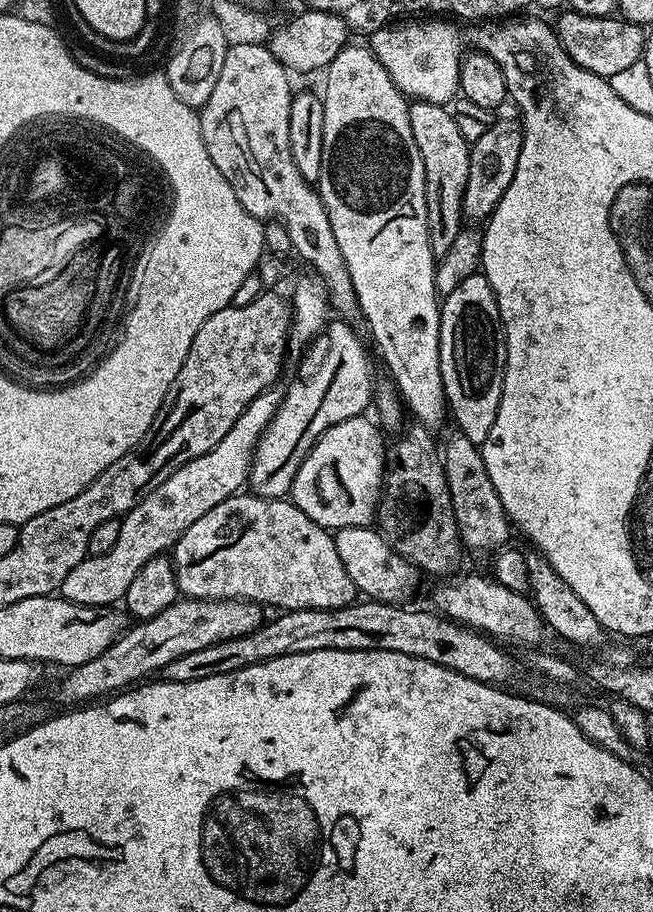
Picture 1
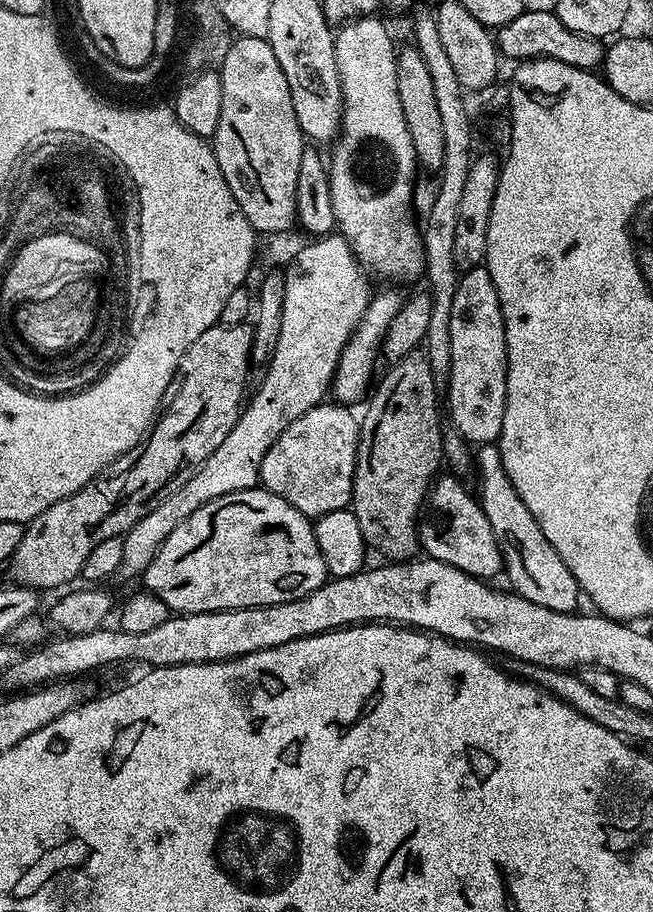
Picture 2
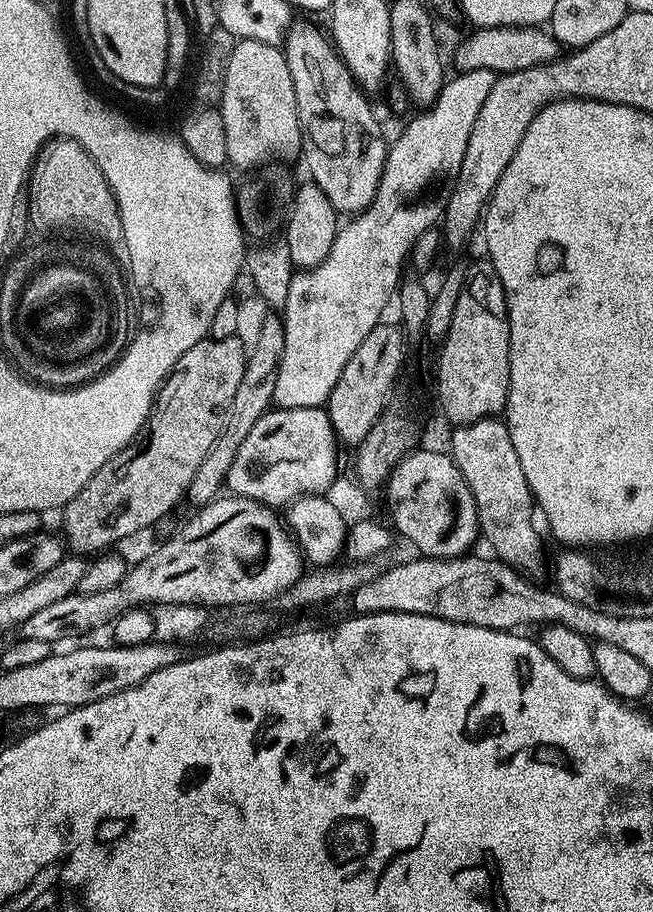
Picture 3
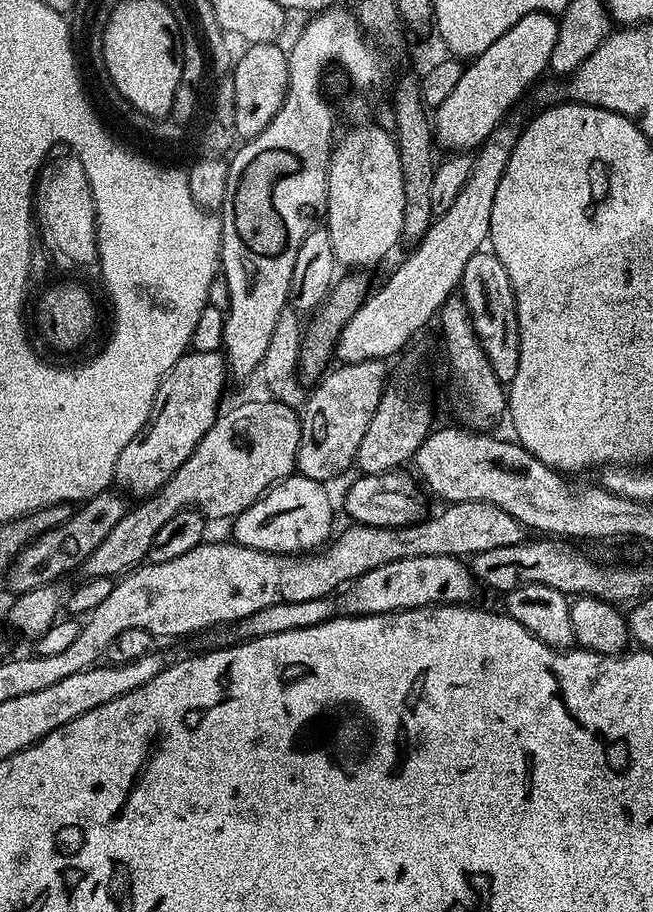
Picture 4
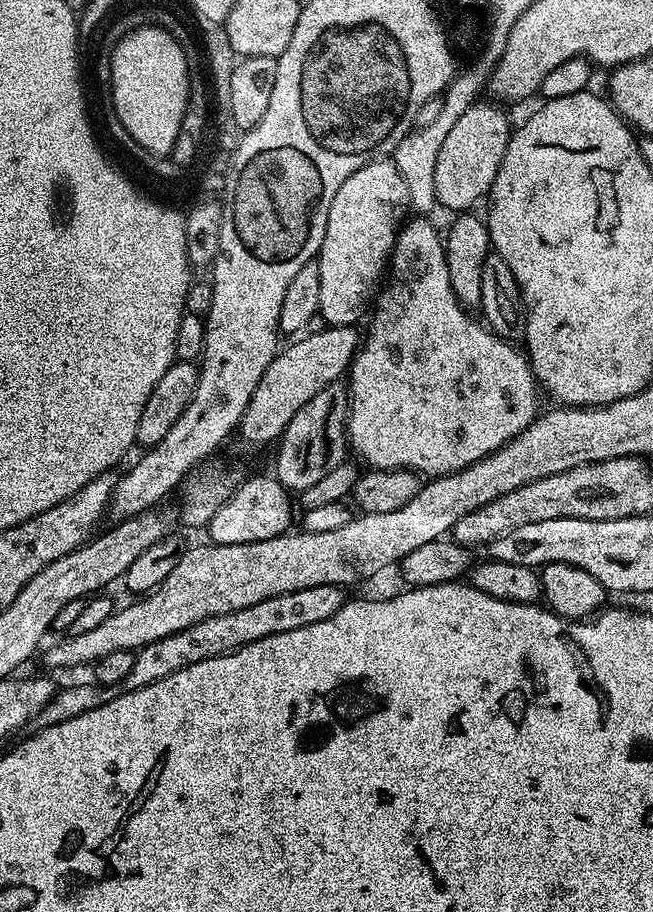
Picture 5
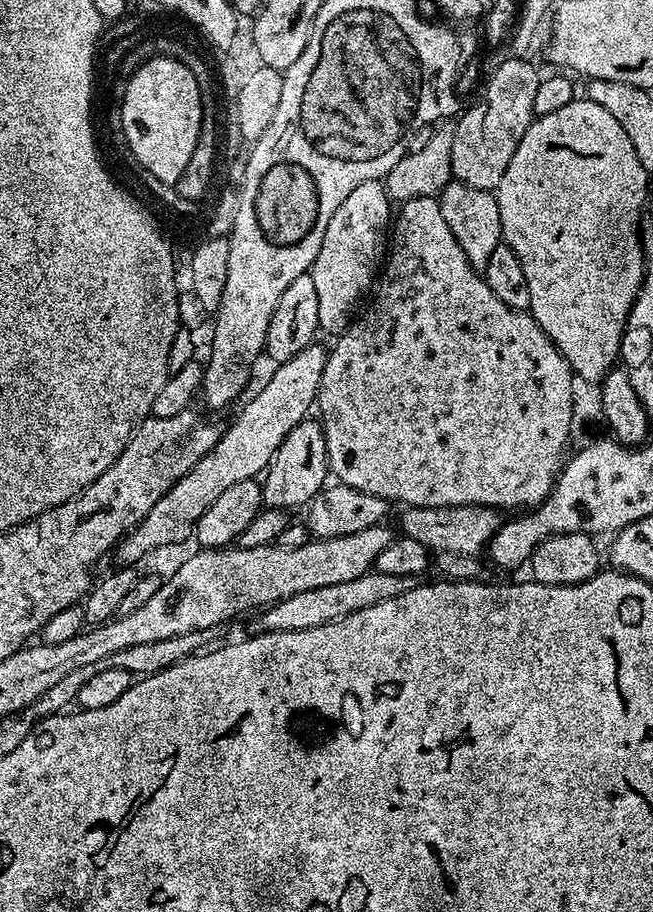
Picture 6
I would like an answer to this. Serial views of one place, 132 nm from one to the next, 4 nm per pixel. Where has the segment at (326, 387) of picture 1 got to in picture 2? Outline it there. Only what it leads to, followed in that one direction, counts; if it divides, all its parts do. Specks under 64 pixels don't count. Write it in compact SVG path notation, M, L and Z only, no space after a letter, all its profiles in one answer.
M384 286L381 292L377 291L369 300L368 306L359 326L354 330L354 334L346 342L343 354L338 358L338 366L336 367L336 375L332 378L331 395L335 397L339 403L345 406L355 405L355 400L363 401L369 395L370 389L374 384L374 375L372 371L376 368L376 356L381 355L382 343L384 340L384 331L390 326L390 322L394 318L394 314L398 314L398 310L402 310L406 299L406 292L400 286Z

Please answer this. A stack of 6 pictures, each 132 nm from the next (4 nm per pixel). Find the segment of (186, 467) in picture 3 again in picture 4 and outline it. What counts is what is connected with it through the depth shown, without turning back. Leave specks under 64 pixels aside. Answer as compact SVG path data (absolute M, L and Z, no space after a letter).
M189 350L173 368L168 369L156 391L156 401L152 403L148 421L144 423L142 430L138 430L138 434L134 434L134 438L130 438L126 450L122 450L122 454L118 454L114 484L121 493L129 492L130 495L136 496L135 498L152 496L180 469L182 462L186 462L186 458L190 458L190 454L196 449L198 442L202 442L206 430L210 430L210 426L214 426L217 416L221 415L220 399L224 396L224 383L227 380L230 380L230 369L227 359L220 352Z

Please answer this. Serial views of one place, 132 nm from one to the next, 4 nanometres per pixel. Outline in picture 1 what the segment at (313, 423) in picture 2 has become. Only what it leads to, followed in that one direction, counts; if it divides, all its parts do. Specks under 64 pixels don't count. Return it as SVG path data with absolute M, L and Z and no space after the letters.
M367 415L355 416L338 422L338 426L330 426L314 442L294 474L290 499L318 526L329 530L350 526L367 528L376 519L386 463L386 440L380 437L381 429L368 419Z

